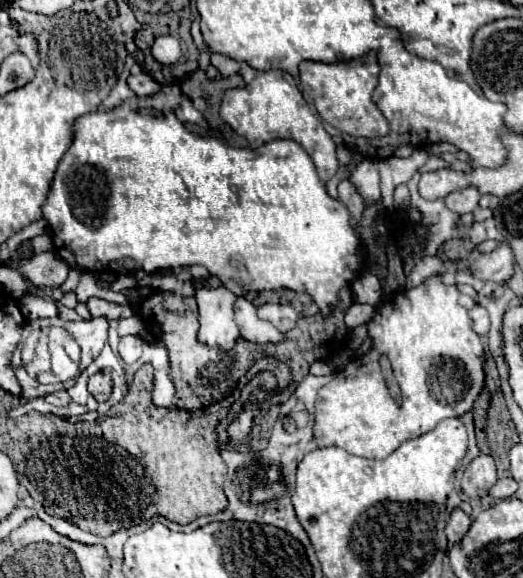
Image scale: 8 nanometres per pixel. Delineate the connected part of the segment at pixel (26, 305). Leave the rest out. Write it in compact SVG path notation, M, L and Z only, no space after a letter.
M27 294L19 300L19 308L23 310L23 316L31 320L33 318L53 318L59 314L53 302L47 302L39 296L27 296Z

